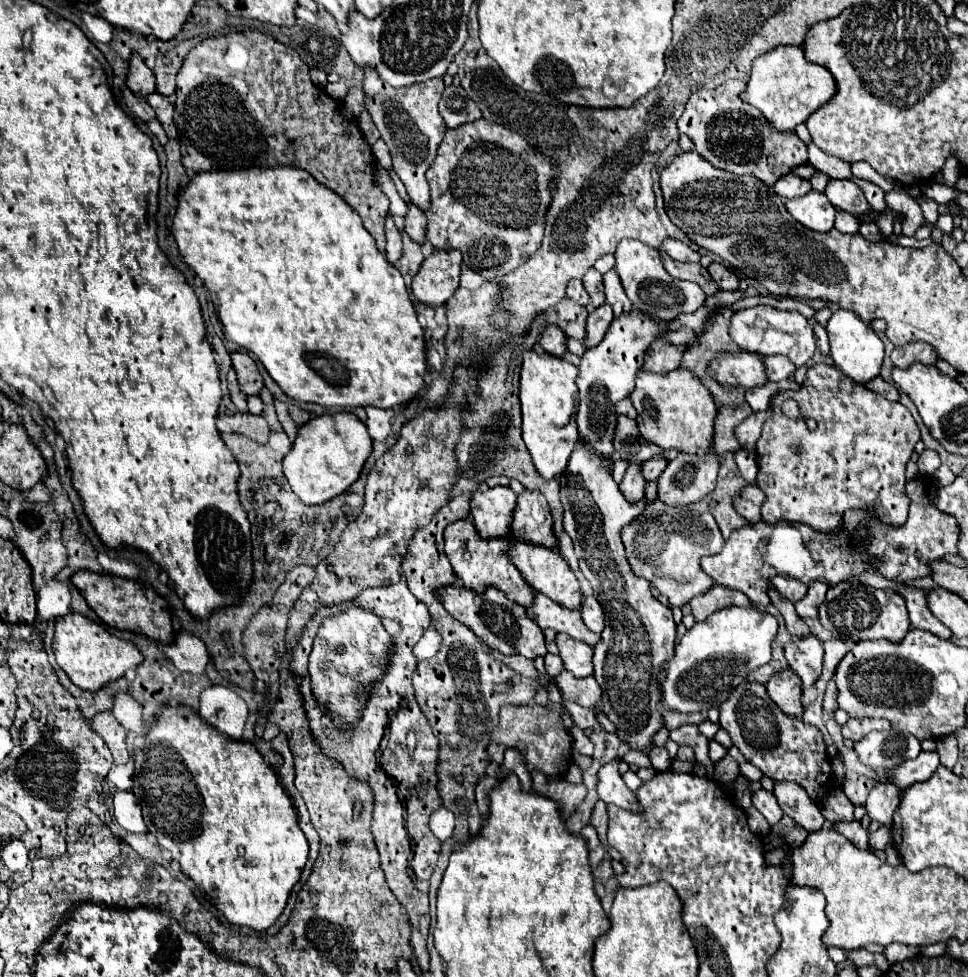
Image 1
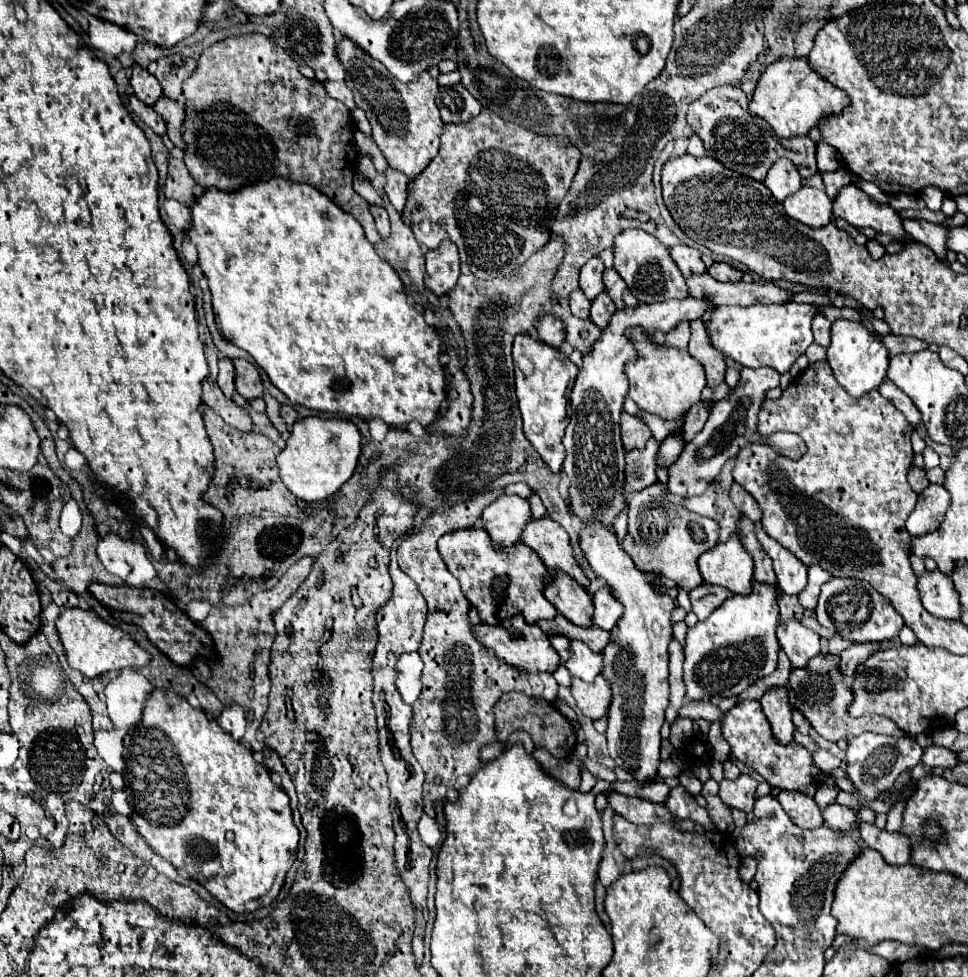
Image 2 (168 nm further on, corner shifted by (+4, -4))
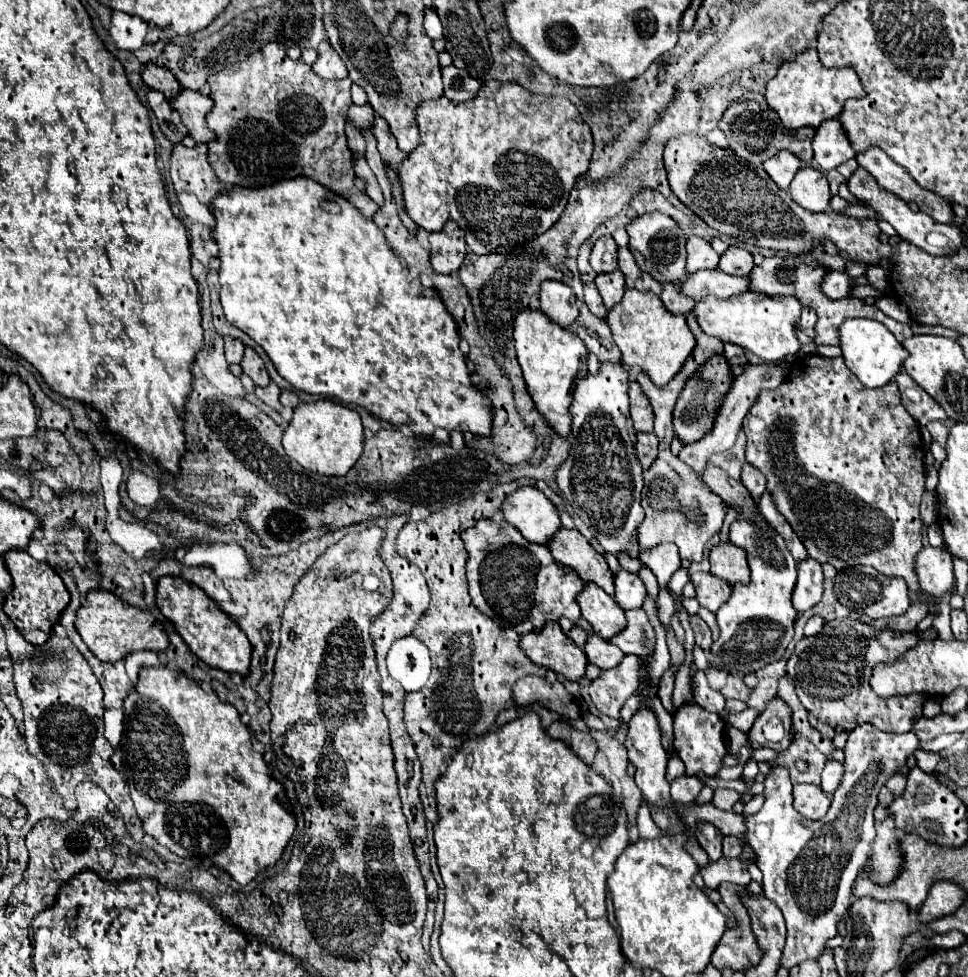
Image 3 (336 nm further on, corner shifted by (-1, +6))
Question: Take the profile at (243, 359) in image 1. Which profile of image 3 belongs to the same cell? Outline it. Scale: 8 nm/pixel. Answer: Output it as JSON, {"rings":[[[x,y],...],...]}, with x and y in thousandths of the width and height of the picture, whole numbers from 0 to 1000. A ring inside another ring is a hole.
{"rings":[[[253,356],[253,364],[249,368],[249,377],[255,385],[259,385],[259,389],[265,393],[265,395],[276,395],[278,393],[278,383],[274,379],[274,373],[270,368],[270,364],[261,358],[261,356]]]}

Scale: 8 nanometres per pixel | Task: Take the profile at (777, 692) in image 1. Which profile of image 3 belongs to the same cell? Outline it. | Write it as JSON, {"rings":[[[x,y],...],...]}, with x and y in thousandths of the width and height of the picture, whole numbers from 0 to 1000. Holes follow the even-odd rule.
{"rings":[[[801,712],[782,733],[772,753],[776,766],[796,766],[801,770],[813,768],[817,762],[817,725]]]}

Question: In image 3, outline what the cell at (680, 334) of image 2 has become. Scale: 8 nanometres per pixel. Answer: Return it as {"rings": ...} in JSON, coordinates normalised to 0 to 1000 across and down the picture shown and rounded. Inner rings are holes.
{"rings":[[[695,289],[685,291],[683,307],[685,307],[687,315],[695,321],[710,321],[718,313],[718,307],[710,305],[706,299],[701,299],[701,291],[695,291]]]}

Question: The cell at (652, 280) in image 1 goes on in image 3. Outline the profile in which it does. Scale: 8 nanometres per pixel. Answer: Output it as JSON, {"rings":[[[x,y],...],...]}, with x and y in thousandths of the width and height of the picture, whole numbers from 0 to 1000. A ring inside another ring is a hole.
{"rings":[[[685,217],[662,219],[648,229],[648,237],[650,237],[650,244],[652,244],[650,254],[656,260],[658,272],[664,278],[670,278],[683,291],[687,291],[687,289],[708,289],[710,287],[710,274],[708,274],[710,242],[693,221],[689,221]]]}

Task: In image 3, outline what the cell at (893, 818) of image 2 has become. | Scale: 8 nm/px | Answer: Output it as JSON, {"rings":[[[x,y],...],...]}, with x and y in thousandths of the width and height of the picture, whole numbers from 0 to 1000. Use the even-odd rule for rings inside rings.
{"rings":[[[951,766],[945,770],[945,776],[947,776],[947,784],[954,784],[956,790],[966,790],[968,780],[972,778],[972,774],[968,770],[958,770]]]}

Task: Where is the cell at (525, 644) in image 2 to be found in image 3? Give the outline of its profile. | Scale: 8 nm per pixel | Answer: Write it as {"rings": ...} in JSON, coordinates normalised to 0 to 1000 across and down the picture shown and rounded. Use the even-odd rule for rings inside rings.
{"rings":[[[567,637],[559,649],[546,647],[538,651],[538,663],[553,680],[563,682],[590,698],[604,694],[606,671],[573,637]]]}

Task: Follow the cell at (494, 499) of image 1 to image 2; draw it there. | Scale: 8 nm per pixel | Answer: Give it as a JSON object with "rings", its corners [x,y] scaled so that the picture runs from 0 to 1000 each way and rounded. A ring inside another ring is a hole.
{"rings":[[[514,508],[498,524],[500,542],[512,559],[527,559],[537,553],[541,538],[548,532],[548,516],[537,508]]]}

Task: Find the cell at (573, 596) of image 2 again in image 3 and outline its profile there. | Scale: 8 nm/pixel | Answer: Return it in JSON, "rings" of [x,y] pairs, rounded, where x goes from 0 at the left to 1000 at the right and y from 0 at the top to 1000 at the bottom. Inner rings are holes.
{"rings":[[[606,598],[596,616],[602,633],[623,655],[631,655],[635,649],[639,649],[639,645],[644,645],[644,639],[648,639],[646,626],[639,624],[637,616],[615,598]]]}

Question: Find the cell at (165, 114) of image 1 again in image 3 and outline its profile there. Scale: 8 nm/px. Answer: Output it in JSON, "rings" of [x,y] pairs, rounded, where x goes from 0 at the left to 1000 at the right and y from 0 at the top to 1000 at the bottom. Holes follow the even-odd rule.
{"rings":[[[189,92],[181,102],[177,102],[177,108],[187,117],[189,127],[195,131],[195,137],[204,147],[214,147],[222,141],[222,135],[216,133],[212,125],[212,119],[220,108],[214,96]]]}

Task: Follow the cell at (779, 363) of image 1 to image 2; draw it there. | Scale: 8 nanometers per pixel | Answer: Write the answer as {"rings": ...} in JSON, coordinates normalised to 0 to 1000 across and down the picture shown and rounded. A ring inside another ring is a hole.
{"rings":[[[767,377],[764,391],[760,397],[754,399],[754,405],[740,411],[731,432],[727,434],[725,442],[719,444],[719,448],[707,456],[702,469],[690,479],[690,502],[694,506],[700,506],[705,510],[723,508],[729,504],[733,493],[744,485],[746,477],[758,469],[771,454],[787,452],[795,454],[795,459],[804,459],[808,467],[816,467],[818,471],[826,471],[829,463],[833,463],[833,454],[829,454],[829,448],[824,444],[812,442],[812,444],[800,444],[800,446],[783,446],[781,442],[781,424],[789,411],[789,403],[795,397],[806,395],[806,383],[798,377]]]}

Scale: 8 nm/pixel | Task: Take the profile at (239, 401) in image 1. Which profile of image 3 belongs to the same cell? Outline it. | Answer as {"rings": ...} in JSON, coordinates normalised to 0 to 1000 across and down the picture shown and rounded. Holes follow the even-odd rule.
{"rings":[[[232,344],[232,366],[237,373],[247,373],[251,366],[251,350],[241,346],[241,344]]]}

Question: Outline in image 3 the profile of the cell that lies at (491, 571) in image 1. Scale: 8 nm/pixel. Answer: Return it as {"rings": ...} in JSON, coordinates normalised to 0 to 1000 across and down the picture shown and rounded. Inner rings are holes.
{"rings":[[[495,532],[489,540],[480,542],[476,551],[485,565],[485,608],[499,628],[505,631],[507,622],[518,639],[534,649],[544,649],[546,645],[557,647],[565,637],[577,637],[580,631],[590,637],[600,633],[596,610],[604,598],[590,581],[573,575],[563,557],[544,555],[526,534],[518,538],[509,532]]]}

